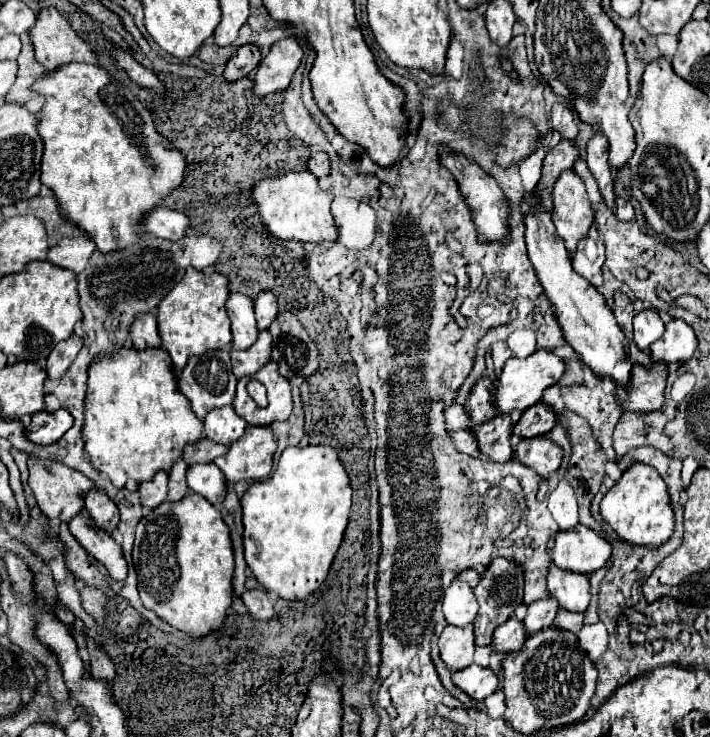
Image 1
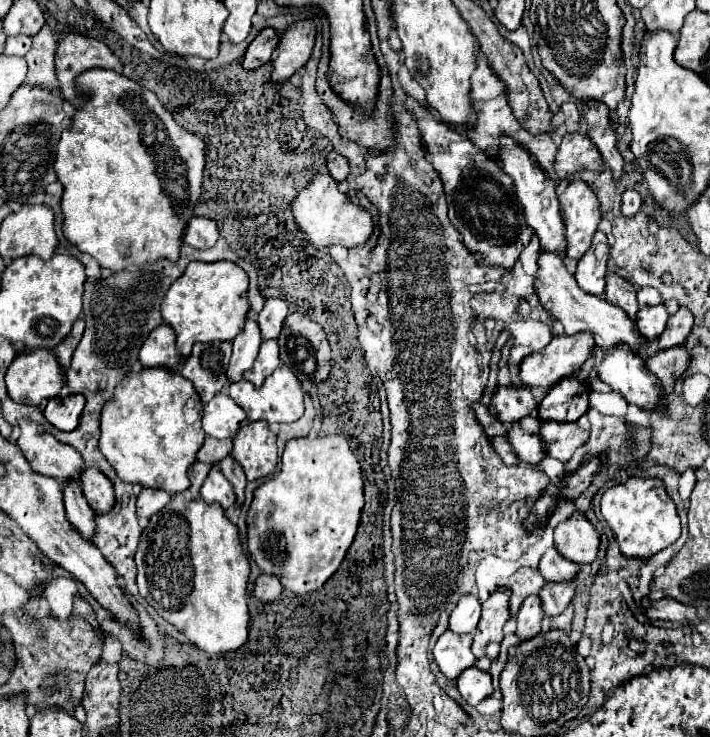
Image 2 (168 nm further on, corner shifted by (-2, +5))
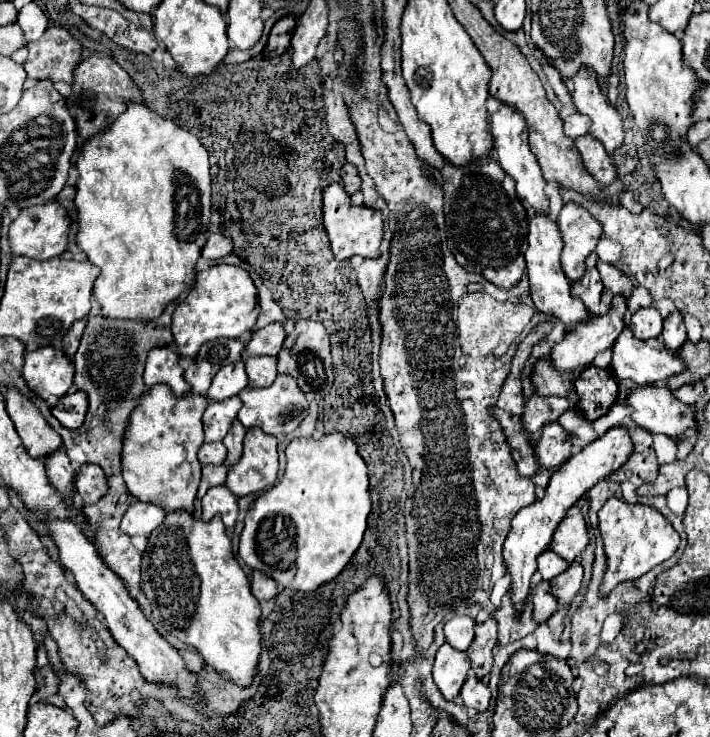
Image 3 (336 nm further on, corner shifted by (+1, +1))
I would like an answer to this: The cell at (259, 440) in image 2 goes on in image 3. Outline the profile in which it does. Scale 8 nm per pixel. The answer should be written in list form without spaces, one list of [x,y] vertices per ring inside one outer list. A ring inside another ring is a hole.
[[[249,428],[243,440],[243,456],[237,466],[229,470],[225,486],[241,498],[273,486],[277,472],[277,438],[257,428]]]

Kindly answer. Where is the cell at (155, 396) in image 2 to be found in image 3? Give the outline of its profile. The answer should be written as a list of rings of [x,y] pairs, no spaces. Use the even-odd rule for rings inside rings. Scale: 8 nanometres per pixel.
[[[155,384],[141,394],[139,404],[129,416],[121,450],[123,478],[137,500],[157,504],[165,508],[165,512],[173,512],[177,508],[193,510],[197,482],[201,478],[197,450],[203,444],[201,416],[205,406],[205,396],[193,392],[177,396],[167,384]]]

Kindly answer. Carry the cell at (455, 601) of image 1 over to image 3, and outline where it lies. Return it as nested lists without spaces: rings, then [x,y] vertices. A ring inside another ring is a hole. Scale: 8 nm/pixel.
[[[453,616],[445,622],[445,640],[457,650],[467,650],[473,642],[475,620],[471,616]]]

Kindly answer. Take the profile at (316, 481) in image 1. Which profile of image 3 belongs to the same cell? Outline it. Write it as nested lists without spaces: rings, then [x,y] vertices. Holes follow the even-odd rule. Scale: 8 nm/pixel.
[[[341,432],[327,434],[321,440],[295,438],[287,446],[285,456],[287,468],[283,478],[249,506],[245,528],[241,532],[239,556],[247,566],[271,576],[277,584],[289,590],[315,592],[321,584],[333,580],[347,566],[363,540],[367,516],[371,512],[371,500],[367,494],[367,466],[357,452],[357,444]]]

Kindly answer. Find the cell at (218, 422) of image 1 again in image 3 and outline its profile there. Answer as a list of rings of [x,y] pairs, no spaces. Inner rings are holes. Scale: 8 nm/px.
[[[231,396],[221,402],[211,400],[203,414],[205,442],[221,442],[229,432],[233,420],[237,418],[239,408],[241,408],[241,400],[237,396]]]

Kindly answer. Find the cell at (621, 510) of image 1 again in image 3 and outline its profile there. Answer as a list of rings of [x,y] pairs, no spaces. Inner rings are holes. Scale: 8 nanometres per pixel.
[[[609,498],[599,510],[599,532],[607,556],[607,572],[601,584],[601,594],[609,594],[619,582],[637,580],[653,566],[669,560],[679,548],[679,534],[653,506],[629,504],[625,498]]]

